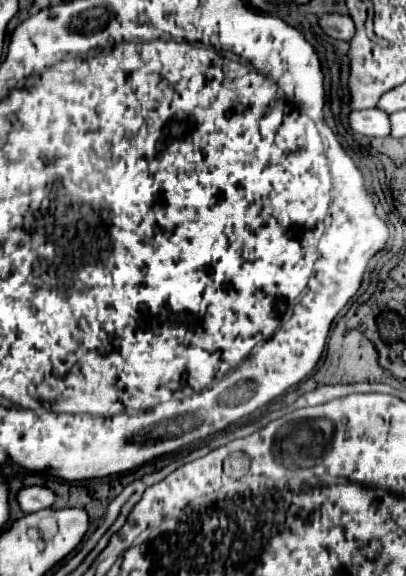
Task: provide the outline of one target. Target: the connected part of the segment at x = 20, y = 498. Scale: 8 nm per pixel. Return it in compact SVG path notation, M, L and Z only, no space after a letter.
M23 487L17 493L17 503L23 513L35 513L35 511L47 509L53 505L53 501L55 501L55 495L47 487Z

